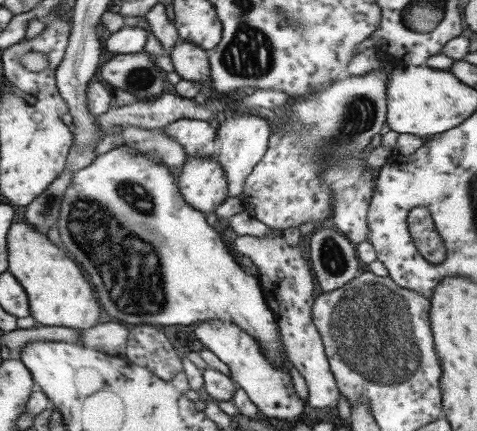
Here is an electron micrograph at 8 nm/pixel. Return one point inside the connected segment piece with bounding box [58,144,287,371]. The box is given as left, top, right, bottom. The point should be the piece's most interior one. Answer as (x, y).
(124, 219)

